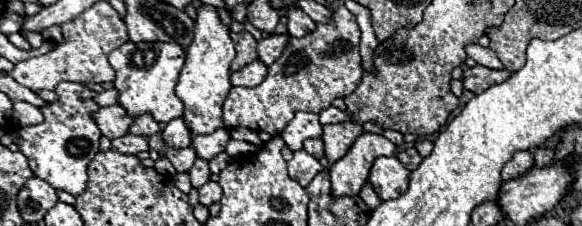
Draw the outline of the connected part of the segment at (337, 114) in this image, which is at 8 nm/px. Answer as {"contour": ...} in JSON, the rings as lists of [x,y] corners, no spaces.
{"contour":[[[328,107],[320,113],[320,123],[322,125],[328,125],[328,123],[346,123],[350,121],[348,113],[342,111],[342,109],[336,109],[336,107]]]}

